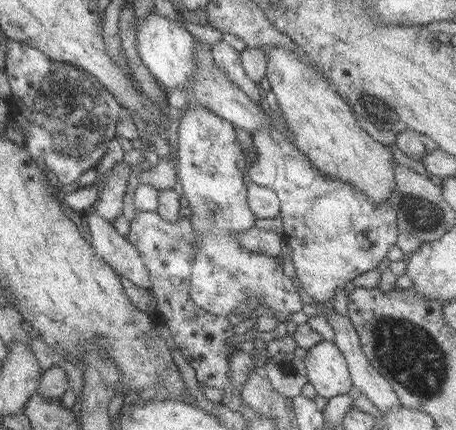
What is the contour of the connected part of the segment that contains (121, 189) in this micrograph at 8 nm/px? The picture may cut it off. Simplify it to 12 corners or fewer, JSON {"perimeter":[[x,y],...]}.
{"perimeter":[[131,168],[100,178],[92,210],[112,224],[122,214]]}

